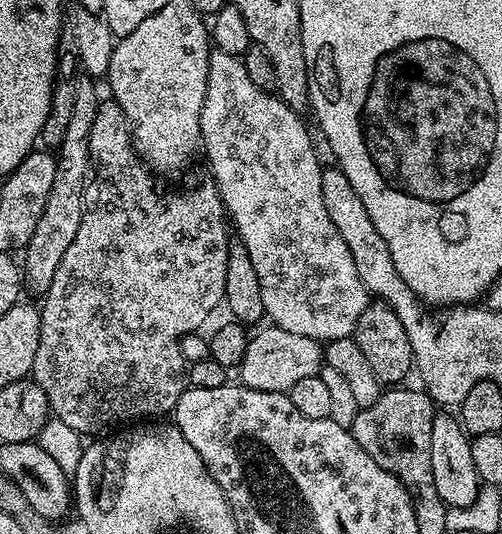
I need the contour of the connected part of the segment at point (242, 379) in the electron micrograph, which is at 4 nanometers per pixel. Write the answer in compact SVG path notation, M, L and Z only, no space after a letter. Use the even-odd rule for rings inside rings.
M275 326L261 327L260 333L253 335L246 346L246 354L238 369L239 383L254 390L282 392L287 394L294 382L302 378L310 378L319 373L324 364L324 353L321 341L306 338L302 334L290 334L290 330L282 330Z

